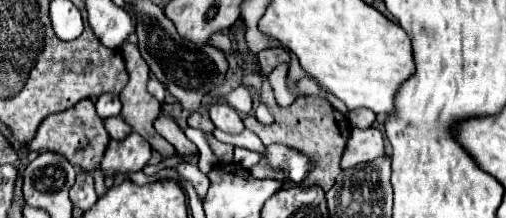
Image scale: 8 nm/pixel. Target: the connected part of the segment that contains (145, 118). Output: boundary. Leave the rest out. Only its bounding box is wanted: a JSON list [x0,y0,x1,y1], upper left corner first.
[119,43,175,155]

